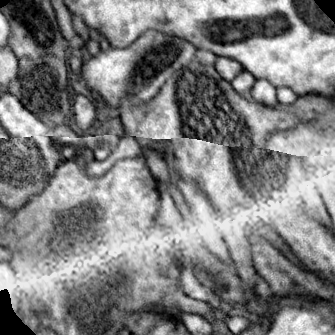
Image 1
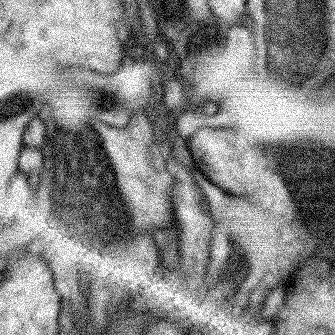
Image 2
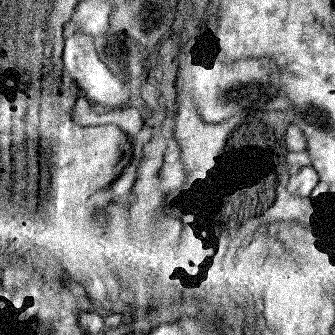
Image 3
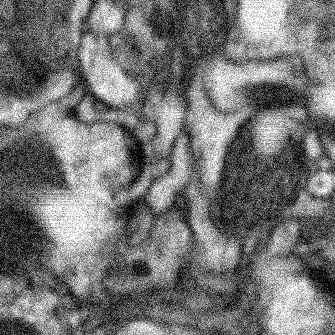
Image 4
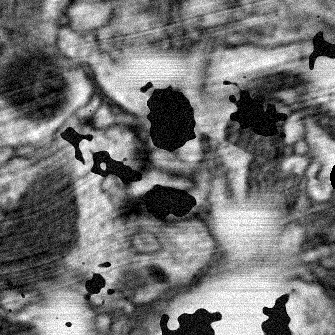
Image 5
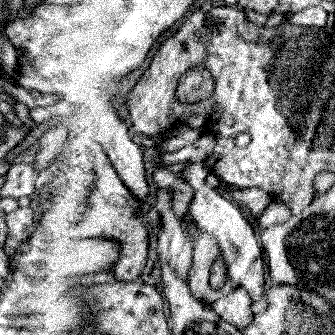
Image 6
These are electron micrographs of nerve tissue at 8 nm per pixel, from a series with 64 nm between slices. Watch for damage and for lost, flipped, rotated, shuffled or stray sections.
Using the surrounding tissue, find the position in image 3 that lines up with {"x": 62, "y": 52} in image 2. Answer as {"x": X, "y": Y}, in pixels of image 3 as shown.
{"x": 265, "y": 45}

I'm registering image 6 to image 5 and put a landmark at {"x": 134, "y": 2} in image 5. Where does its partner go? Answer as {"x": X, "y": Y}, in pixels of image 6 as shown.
{"x": 190, "y": 317}

